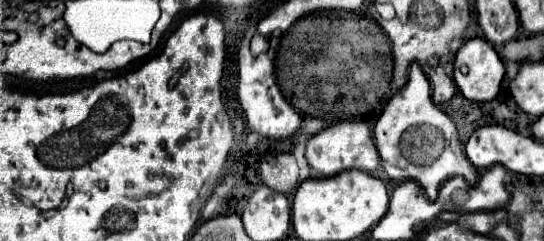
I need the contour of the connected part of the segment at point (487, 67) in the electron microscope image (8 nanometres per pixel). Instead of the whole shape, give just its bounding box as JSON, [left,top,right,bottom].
[454,38,504,102]

